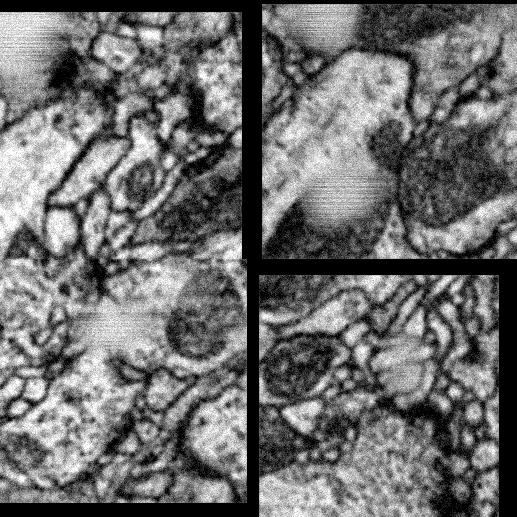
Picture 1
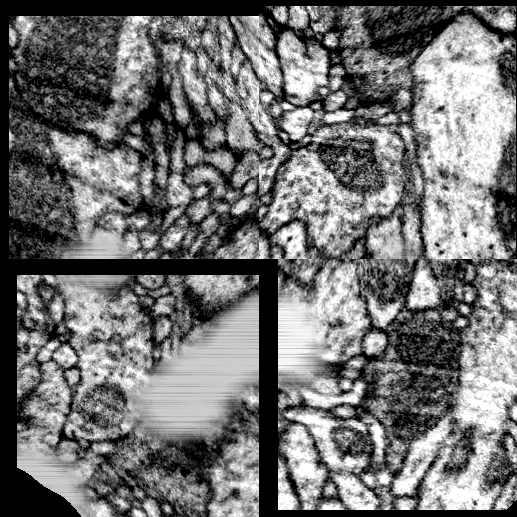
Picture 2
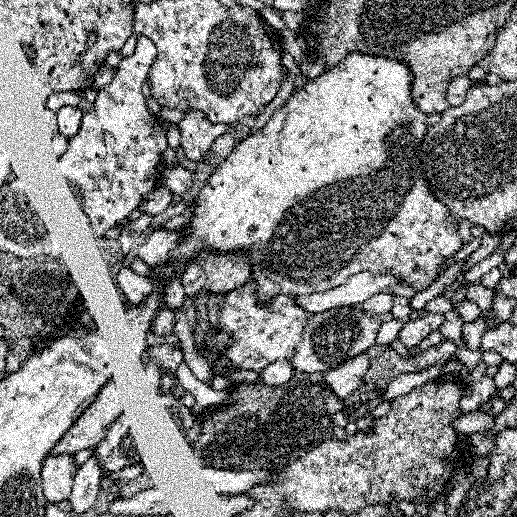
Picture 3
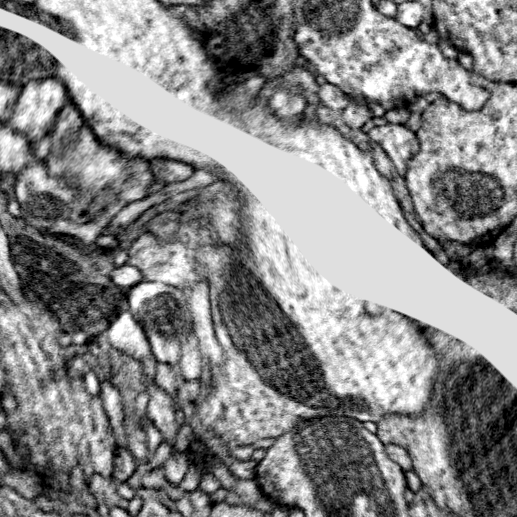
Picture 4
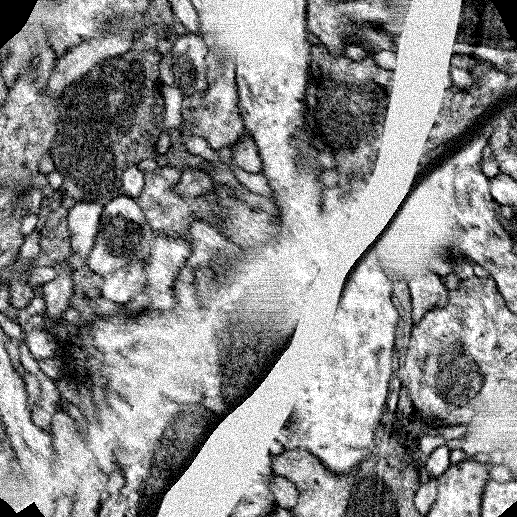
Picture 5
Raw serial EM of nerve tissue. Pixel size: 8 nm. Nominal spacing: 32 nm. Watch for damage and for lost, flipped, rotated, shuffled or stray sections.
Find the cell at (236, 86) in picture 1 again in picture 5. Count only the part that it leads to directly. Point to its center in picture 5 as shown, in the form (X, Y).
(164, 209)

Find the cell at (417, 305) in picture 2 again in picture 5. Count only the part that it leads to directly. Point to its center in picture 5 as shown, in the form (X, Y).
(82, 221)

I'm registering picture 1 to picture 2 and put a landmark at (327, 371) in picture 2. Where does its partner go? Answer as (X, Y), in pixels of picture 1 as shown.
(198, 122)

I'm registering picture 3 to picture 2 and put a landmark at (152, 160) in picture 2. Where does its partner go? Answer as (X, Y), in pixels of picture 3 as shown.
(464, 255)

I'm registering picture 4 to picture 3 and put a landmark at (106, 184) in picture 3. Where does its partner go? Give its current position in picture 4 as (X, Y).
(351, 54)

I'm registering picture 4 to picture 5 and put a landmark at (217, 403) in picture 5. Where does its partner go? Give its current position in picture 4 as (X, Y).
(312, 412)

